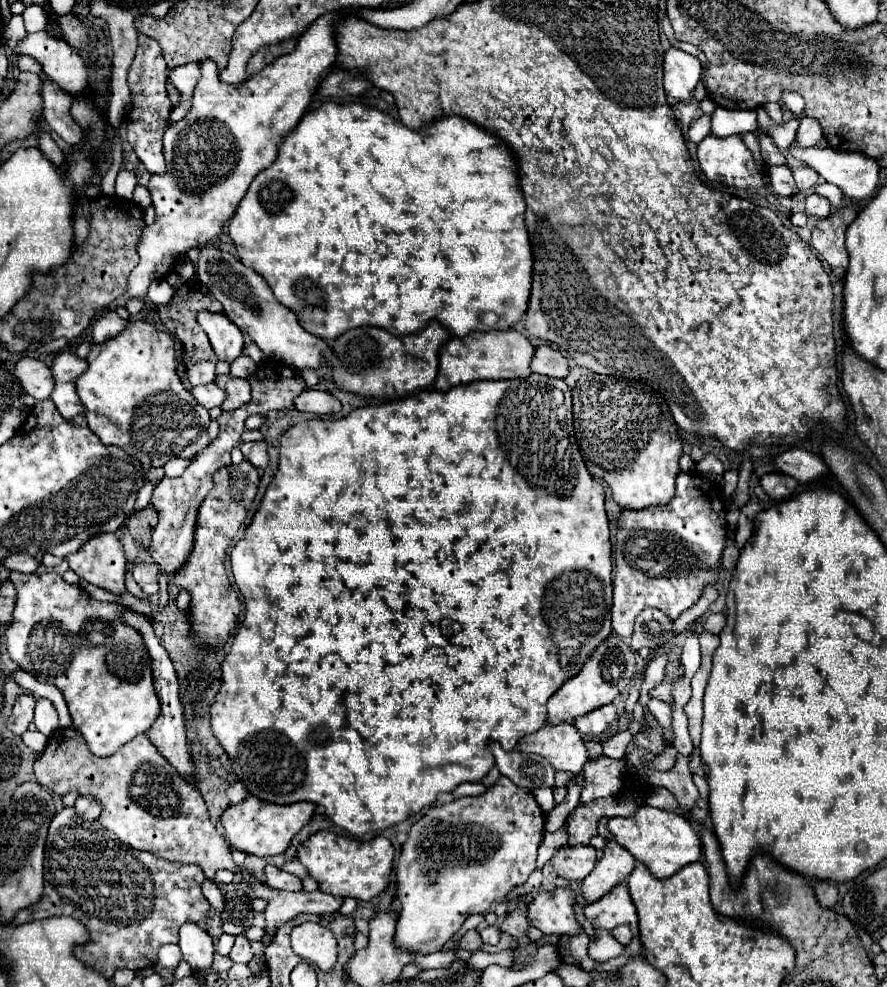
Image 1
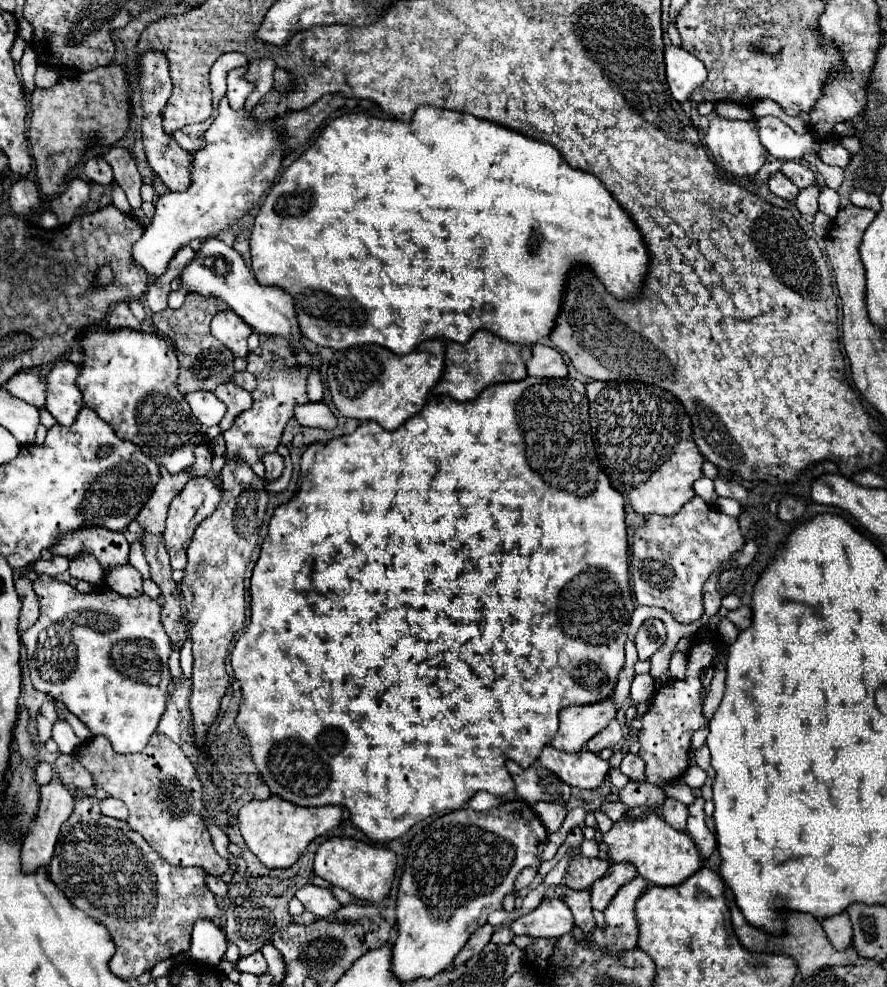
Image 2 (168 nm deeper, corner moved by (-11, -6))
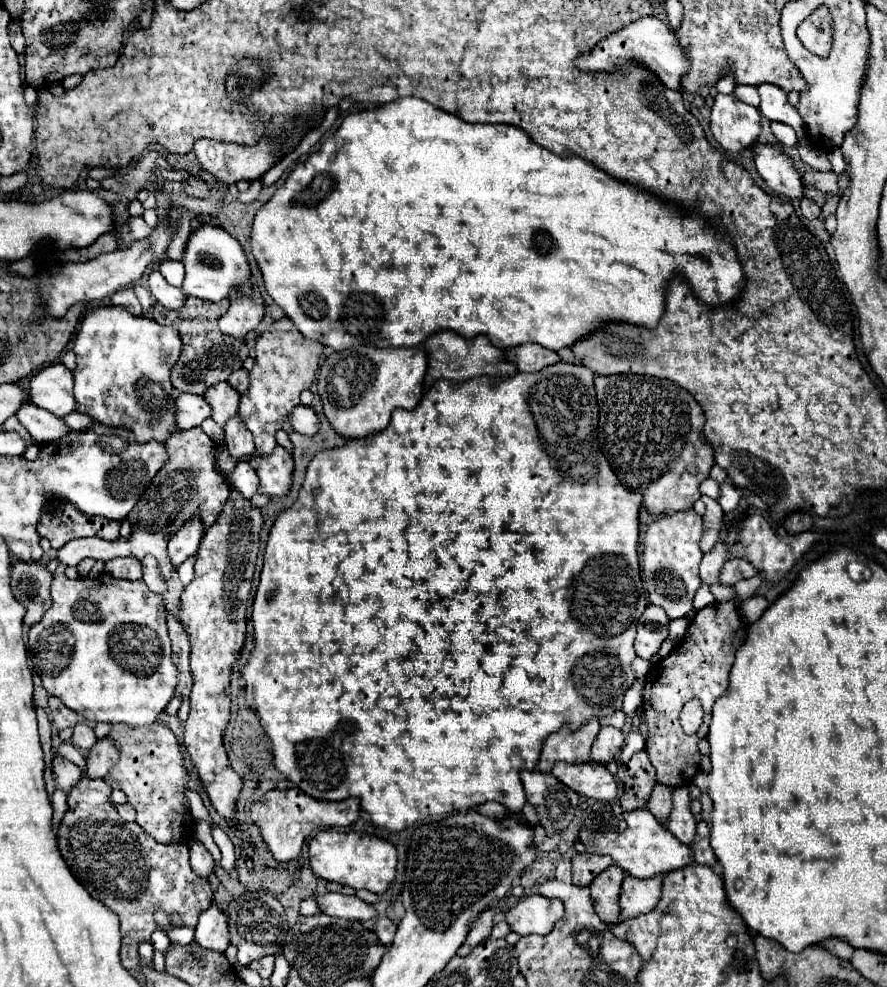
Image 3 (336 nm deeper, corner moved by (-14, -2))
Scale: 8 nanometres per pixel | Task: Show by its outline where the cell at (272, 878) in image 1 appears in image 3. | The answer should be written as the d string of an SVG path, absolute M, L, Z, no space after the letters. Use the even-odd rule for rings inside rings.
M315 893L313 899L317 901L321 913L329 915L329 917L341 917L341 919L353 919L353 921L365 921L365 919L373 919L377 913L373 909L373 905L363 903L361 899L357 899L355 895L341 895L341 893L325 893L319 895Z

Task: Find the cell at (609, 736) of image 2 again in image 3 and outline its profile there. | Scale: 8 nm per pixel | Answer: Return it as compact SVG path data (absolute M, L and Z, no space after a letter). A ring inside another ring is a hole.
M601 727L591 747L591 759L607 765L609 761L619 757L621 747L623 747L623 731L617 727Z

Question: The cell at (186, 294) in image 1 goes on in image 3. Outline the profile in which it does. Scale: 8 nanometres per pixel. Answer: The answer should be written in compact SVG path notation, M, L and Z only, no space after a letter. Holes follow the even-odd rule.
M187 297L185 305L179 311L165 309L159 303L155 305L153 319L159 321L161 325L175 327L181 335L181 341L183 341L179 361L171 369L171 383L175 389L203 395L211 385L215 385L219 381L227 381L233 371L241 369L241 365L247 357L245 343L237 341L235 337L223 335L217 327L217 319L227 311L227 307L229 307L229 299L223 299L219 303L211 303L211 301L203 301L199 297Z

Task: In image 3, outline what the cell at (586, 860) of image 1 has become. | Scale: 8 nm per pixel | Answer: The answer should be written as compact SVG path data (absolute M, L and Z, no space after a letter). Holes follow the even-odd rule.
M577 853L571 861L573 861L573 883L579 887L589 885L601 871L613 865L611 857L595 853Z

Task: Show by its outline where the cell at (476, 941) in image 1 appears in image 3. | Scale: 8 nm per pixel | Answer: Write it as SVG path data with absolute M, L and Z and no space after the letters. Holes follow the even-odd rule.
M487 909L487 911L483 911L483 913L471 923L469 935L467 935L465 943L459 947L457 955L469 955L475 945L479 945L481 941L485 941L485 939L491 937L491 929L493 929L493 911Z

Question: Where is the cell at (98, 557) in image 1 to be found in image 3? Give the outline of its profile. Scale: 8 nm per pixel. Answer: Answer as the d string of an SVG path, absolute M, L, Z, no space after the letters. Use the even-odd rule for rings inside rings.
M49 507L43 511L37 531L41 537L49 539L53 549L61 549L67 541L75 537L101 537L109 541L121 539L119 521L103 517L87 517L77 509Z

